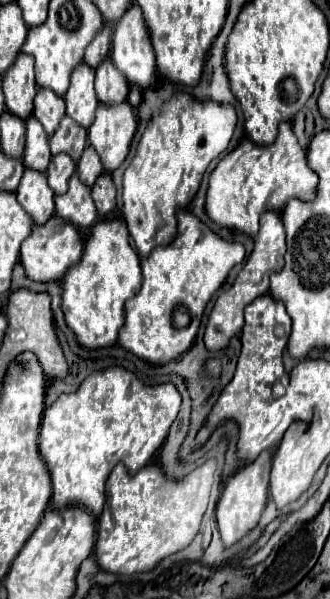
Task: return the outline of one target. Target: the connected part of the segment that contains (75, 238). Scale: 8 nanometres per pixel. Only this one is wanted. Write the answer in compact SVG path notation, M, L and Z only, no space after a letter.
M52 216L46 224L42 226L34 226L32 234L22 242L22 254L20 254L20 262L26 270L26 276L34 282L60 282L62 276L68 272L70 266L78 264L78 260L82 258L82 238L78 234L78 230L62 220L60 216Z

